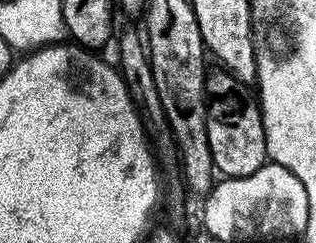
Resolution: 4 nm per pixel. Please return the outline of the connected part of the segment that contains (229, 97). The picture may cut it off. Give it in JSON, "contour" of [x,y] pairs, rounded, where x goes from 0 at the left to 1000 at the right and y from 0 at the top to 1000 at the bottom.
{"contour":[[[680,284],[655,317],[655,543],[684,708],[715,733],[788,728],[848,667],[832,461],[785,346],[753,342],[722,292]]]}

